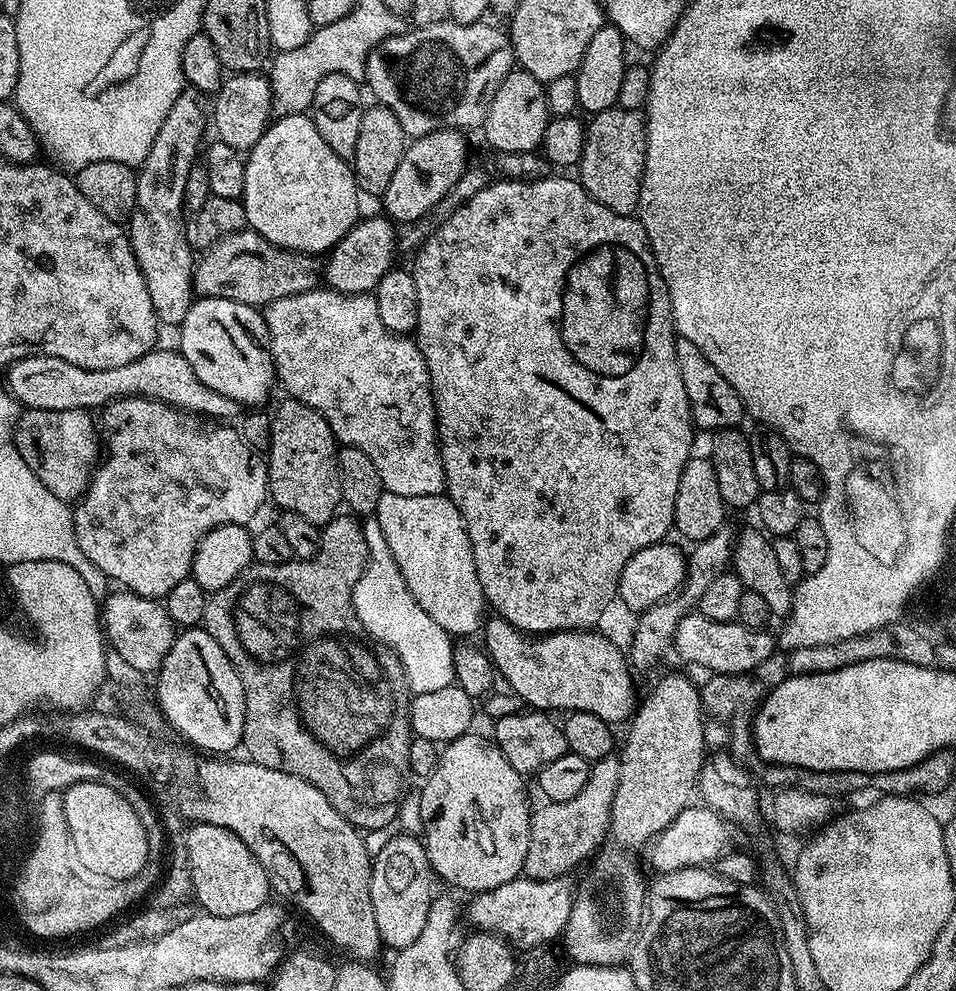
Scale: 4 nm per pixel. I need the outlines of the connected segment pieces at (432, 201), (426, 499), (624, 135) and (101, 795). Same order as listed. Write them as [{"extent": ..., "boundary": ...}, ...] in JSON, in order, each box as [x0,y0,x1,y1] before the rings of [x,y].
[{"extent":[382,128,469,226],"boundary":[[[443,128],[415,137],[407,145],[398,168],[382,195],[385,208],[383,211],[389,220],[408,226],[419,221],[416,220],[419,216],[427,217],[431,213],[433,206],[446,194],[446,190],[450,190],[450,186],[454,186],[454,182],[462,178],[464,169],[469,167],[468,144],[464,141],[464,136],[463,131]]]},{"extent":[374,491,486,638],"boundary":[[[383,491],[374,519],[382,528],[407,588],[426,614],[454,638],[468,638],[477,633],[482,624],[480,616],[486,612],[486,601],[481,594],[465,524],[447,495],[398,495]]]},{"extent":[578,106,646,216],"boundary":[[[617,106],[595,113],[584,130],[584,149],[578,165],[580,184],[602,206],[623,216],[633,215],[640,206],[640,179],[646,158],[645,119],[643,111]]]},{"extent":[63,782,149,880],"boundary":[[[78,782],[63,791],[66,823],[69,827],[70,837],[74,840],[74,850],[88,871],[102,874],[102,878],[128,880],[138,870],[149,867],[148,829],[134,814],[134,806],[118,790],[98,782]]]}]

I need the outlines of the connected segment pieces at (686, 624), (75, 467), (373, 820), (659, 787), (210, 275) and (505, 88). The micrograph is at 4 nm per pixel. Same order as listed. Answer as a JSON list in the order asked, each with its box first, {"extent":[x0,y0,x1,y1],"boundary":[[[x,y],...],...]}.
[{"extent":[672,610,778,675],"boundary":[[[693,610],[678,622],[672,648],[688,664],[705,668],[708,674],[742,675],[755,673],[777,651],[778,644],[771,631],[751,628],[739,622],[714,622]]]},{"extent":[16,408,102,501],"boundary":[[[30,408],[19,413],[16,421],[16,445],[30,470],[58,498],[79,501],[88,489],[88,481],[102,456],[98,424],[85,409],[38,410]]]},{"extent":[202,514,412,828],"boundary":[[[337,514],[323,525],[320,534],[320,549],[316,555],[308,560],[293,559],[278,566],[251,563],[245,568],[230,586],[222,586],[222,590],[211,593],[206,602],[206,610],[202,626],[222,646],[226,658],[234,666],[238,678],[242,682],[244,691],[244,729],[242,730],[242,748],[247,759],[255,764],[270,766],[270,770],[282,770],[286,774],[294,774],[306,782],[310,782],[326,796],[326,802],[342,814],[342,818],[349,820],[355,828],[384,828],[388,823],[395,821],[400,815],[400,800],[406,791],[404,776],[409,775],[408,755],[412,741],[412,727],[408,721],[408,705],[410,703],[410,689],[404,667],[400,659],[390,648],[377,646],[370,639],[362,622],[357,618],[352,605],[352,591],[362,578],[364,569],[368,566],[368,543],[364,537],[361,521],[352,514]]]},{"extent":[562,672,706,966],"boundary":[[[672,672],[653,686],[648,701],[643,704],[644,701],[631,717],[627,725],[628,737],[624,740],[624,749],[619,749],[618,752],[620,777],[618,786],[614,790],[606,847],[595,857],[596,865],[589,870],[588,877],[581,884],[579,881],[570,918],[562,933],[564,952],[572,959],[569,961],[573,965],[620,966],[629,959],[637,943],[640,925],[646,911],[646,879],[644,880],[643,874],[640,873],[639,866],[628,857],[628,852],[634,851],[635,848],[643,849],[653,836],[664,831],[666,826],[670,826],[670,822],[674,822],[674,818],[678,818],[683,808],[689,807],[691,800],[688,799],[691,798],[692,792],[694,796],[694,789],[700,779],[700,770],[706,762],[706,755],[704,756],[706,720],[702,715],[701,689],[697,682],[695,684],[690,677],[683,676],[680,672]]]},{"extent":[192,230,322,306],"boundary":[[[241,230],[229,236],[223,236],[222,239],[209,243],[205,248],[208,249],[205,250],[201,260],[199,257],[195,261],[192,274],[193,289],[201,297],[213,296],[214,298],[226,298],[253,306],[267,306],[278,298],[309,292],[311,288],[317,287],[322,280],[322,264],[315,255],[280,248],[251,230]]]},{"extent":[482,70,550,153],"boundary":[[[514,70],[498,86],[482,121],[482,133],[497,153],[512,151],[535,152],[544,143],[546,126],[550,119],[544,84],[528,72]]]}]

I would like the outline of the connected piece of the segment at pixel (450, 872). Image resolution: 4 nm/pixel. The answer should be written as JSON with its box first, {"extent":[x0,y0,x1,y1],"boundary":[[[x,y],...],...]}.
{"extent":[419,734,532,894],"boundary":[[[469,734],[459,736],[451,744],[447,745],[440,752],[440,761],[434,770],[434,774],[430,774],[423,781],[424,788],[419,789],[420,805],[422,806],[422,822],[424,823],[424,831],[422,833],[422,843],[424,849],[428,852],[428,861],[432,867],[433,873],[437,877],[440,876],[448,884],[453,884],[456,888],[461,888],[467,894],[475,894],[478,892],[489,892],[498,886],[506,886],[506,882],[517,879],[523,873],[524,863],[526,862],[526,850],[530,846],[530,822],[532,821],[532,812],[528,808],[528,792],[524,789],[526,784],[525,777],[514,770],[514,766],[510,766],[510,762],[506,762],[506,758],[500,753],[499,748],[491,739],[483,740],[480,736]]]}

